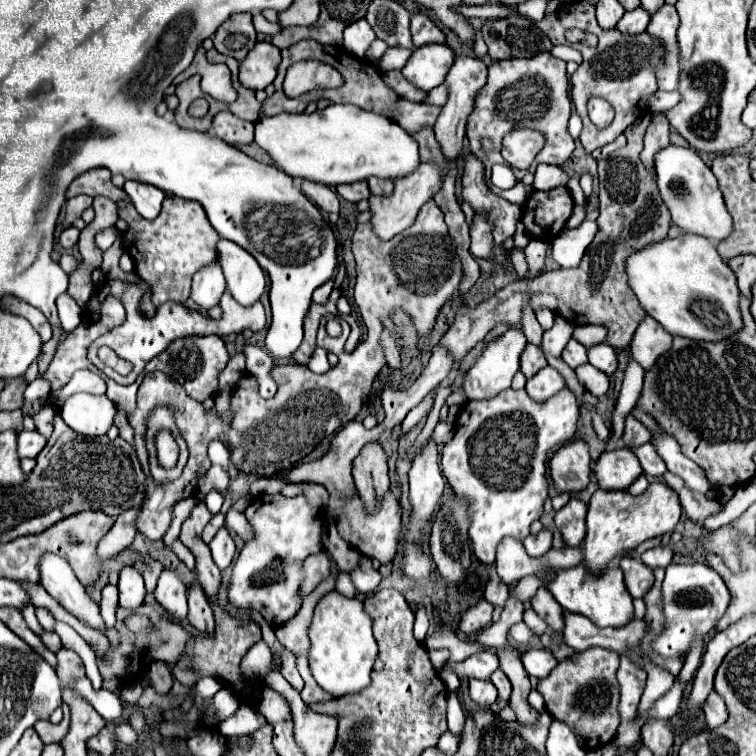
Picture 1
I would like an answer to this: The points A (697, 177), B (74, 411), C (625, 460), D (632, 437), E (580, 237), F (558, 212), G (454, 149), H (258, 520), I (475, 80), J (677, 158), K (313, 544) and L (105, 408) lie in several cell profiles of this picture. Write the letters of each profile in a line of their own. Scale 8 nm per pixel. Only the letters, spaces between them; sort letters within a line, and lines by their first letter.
A J
B L
C
D
E
F
G I
H K

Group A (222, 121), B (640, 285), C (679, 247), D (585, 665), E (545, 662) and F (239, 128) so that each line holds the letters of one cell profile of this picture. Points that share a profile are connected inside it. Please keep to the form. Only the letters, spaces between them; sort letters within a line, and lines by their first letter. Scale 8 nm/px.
A F
B C
D
E

